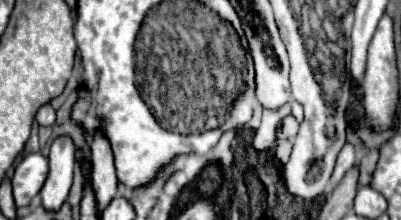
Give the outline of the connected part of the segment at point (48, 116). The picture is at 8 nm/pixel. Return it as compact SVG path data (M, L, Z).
M51 104L41 106L41 108L39 108L39 114L35 116L35 120L37 120L37 124L41 124L41 126L51 126L53 120L55 120L55 110L51 108Z

